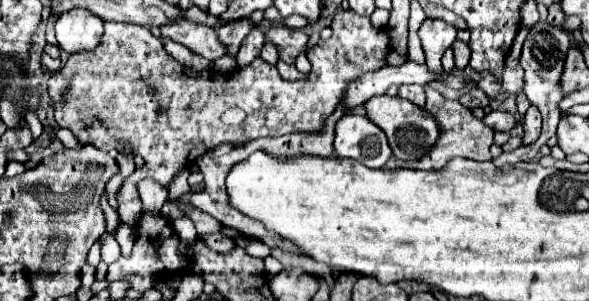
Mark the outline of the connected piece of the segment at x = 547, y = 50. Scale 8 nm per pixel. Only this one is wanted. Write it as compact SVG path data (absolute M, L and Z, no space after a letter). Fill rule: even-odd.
M539 23L531 29L531 33L527 35L525 43L523 43L523 51L521 51L521 67L525 71L525 87L523 93L527 95L527 99L531 103L535 103L543 115L543 135L539 137L539 141L531 147L519 147L513 153L501 153L497 157L497 161L493 161L497 167L505 165L505 163L519 163L519 161L531 161L535 157L535 153L539 151L539 147L555 135L557 123L561 119L561 111L557 107L557 103L563 99L563 93L559 89L559 81L561 81L561 73L565 67L565 57L567 57L567 49L571 45L571 37L567 31L559 29L559 27L551 27L547 23Z

